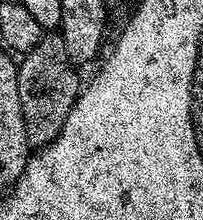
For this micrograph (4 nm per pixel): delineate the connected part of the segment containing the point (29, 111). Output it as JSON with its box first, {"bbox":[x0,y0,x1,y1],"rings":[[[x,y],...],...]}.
{"bbox":[18,32,81,148],"rings":[[[57,32],[42,35],[39,44],[18,61],[19,104],[30,147],[40,148],[53,142],[62,130],[70,108],[81,91],[78,74],[80,73],[67,56],[63,40]]]}

